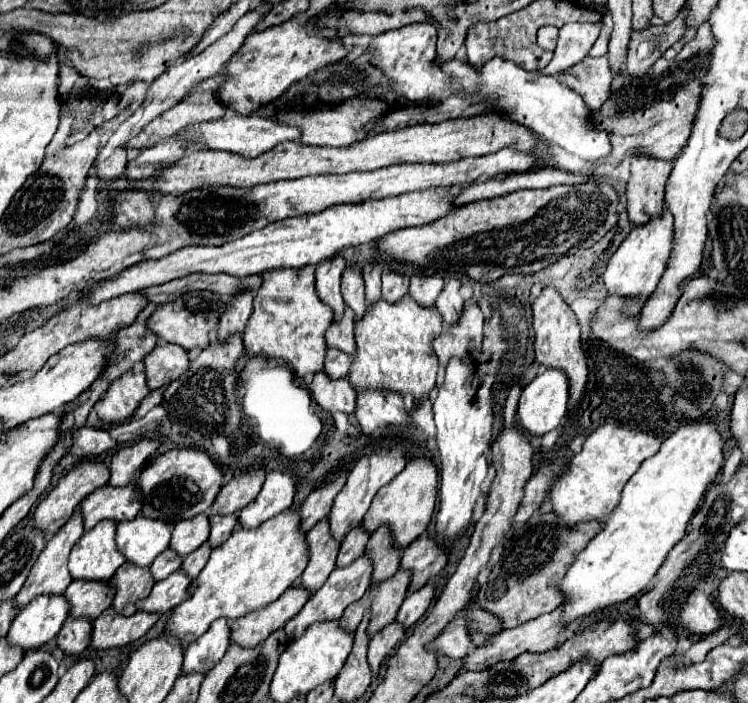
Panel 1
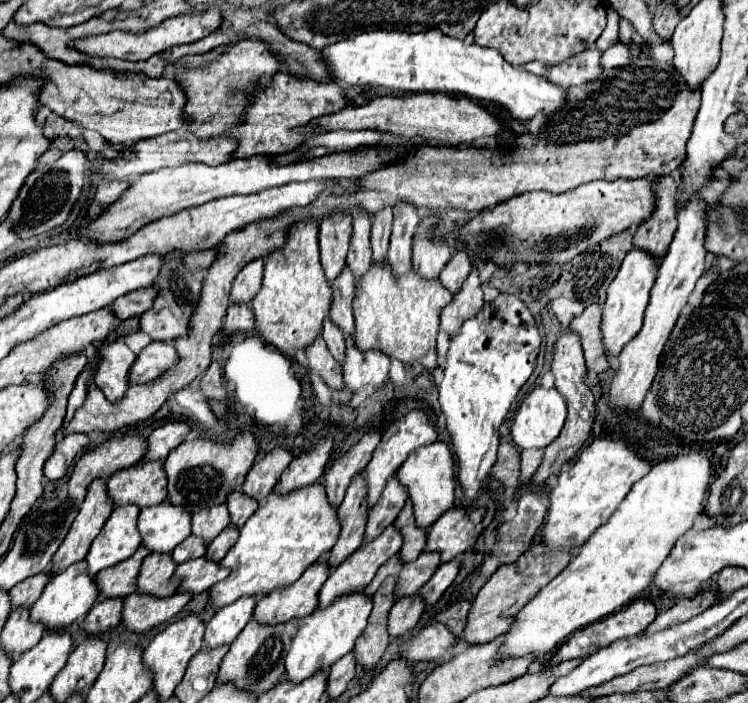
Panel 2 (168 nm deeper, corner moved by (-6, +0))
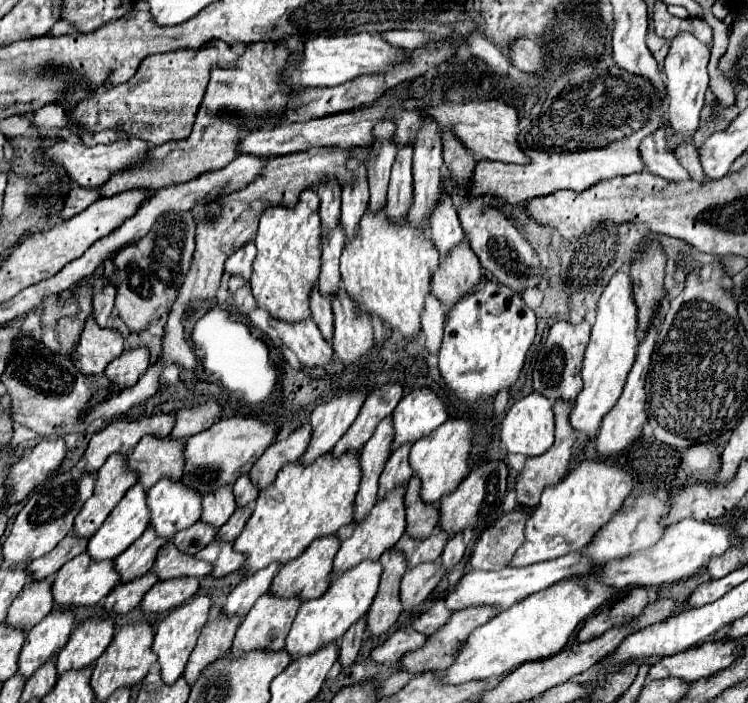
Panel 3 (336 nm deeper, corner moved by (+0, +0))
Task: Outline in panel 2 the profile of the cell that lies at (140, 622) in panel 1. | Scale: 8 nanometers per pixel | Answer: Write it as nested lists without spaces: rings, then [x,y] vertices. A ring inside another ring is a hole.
[[[135,592],[125,598],[123,624],[133,632],[145,632],[157,624],[171,620],[189,600],[189,592],[177,592],[169,598],[157,598],[151,594]]]

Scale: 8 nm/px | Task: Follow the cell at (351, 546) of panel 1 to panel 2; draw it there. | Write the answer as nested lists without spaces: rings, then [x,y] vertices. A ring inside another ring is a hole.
[[[397,472],[387,480],[387,486],[383,488],[383,494],[379,502],[369,510],[367,530],[365,530],[365,542],[375,540],[389,524],[395,522],[399,510],[403,508],[407,500],[407,490],[397,478]]]

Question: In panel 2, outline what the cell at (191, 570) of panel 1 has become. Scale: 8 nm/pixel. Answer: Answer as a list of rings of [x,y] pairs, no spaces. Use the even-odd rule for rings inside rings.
[[[227,526],[227,528],[209,544],[205,556],[209,556],[211,560],[217,560],[217,562],[223,560],[225,554],[229,552],[229,548],[237,542],[237,538],[239,538],[239,528],[237,528],[237,526]]]

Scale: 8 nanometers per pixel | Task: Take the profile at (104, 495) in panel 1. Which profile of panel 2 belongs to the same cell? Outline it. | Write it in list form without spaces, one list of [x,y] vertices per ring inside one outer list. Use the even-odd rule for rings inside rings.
[[[161,460],[137,462],[109,476],[109,496],[115,506],[155,506],[167,498],[167,474]]]

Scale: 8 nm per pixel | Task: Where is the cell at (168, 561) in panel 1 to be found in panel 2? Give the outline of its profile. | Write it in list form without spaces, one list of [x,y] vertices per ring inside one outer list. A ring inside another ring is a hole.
[[[189,536],[189,538],[185,538],[185,540],[173,550],[173,560],[175,560],[175,564],[183,564],[183,562],[187,562],[187,560],[191,560],[191,558],[199,558],[199,556],[205,554],[207,546],[209,546],[209,544],[207,544],[203,538]]]

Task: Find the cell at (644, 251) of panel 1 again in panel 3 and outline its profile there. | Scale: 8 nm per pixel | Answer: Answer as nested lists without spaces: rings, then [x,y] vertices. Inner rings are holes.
[[[623,268],[609,280],[609,284],[605,286],[599,298],[597,320],[593,324],[591,342],[587,346],[581,368],[581,378],[585,382],[585,388],[575,398],[575,408],[571,410],[571,424],[583,436],[595,436],[603,416],[613,406],[613,402],[617,402],[617,396],[621,394],[625,378],[633,366],[637,346],[639,346],[637,306],[633,300],[633,286],[629,282],[629,274]]]

